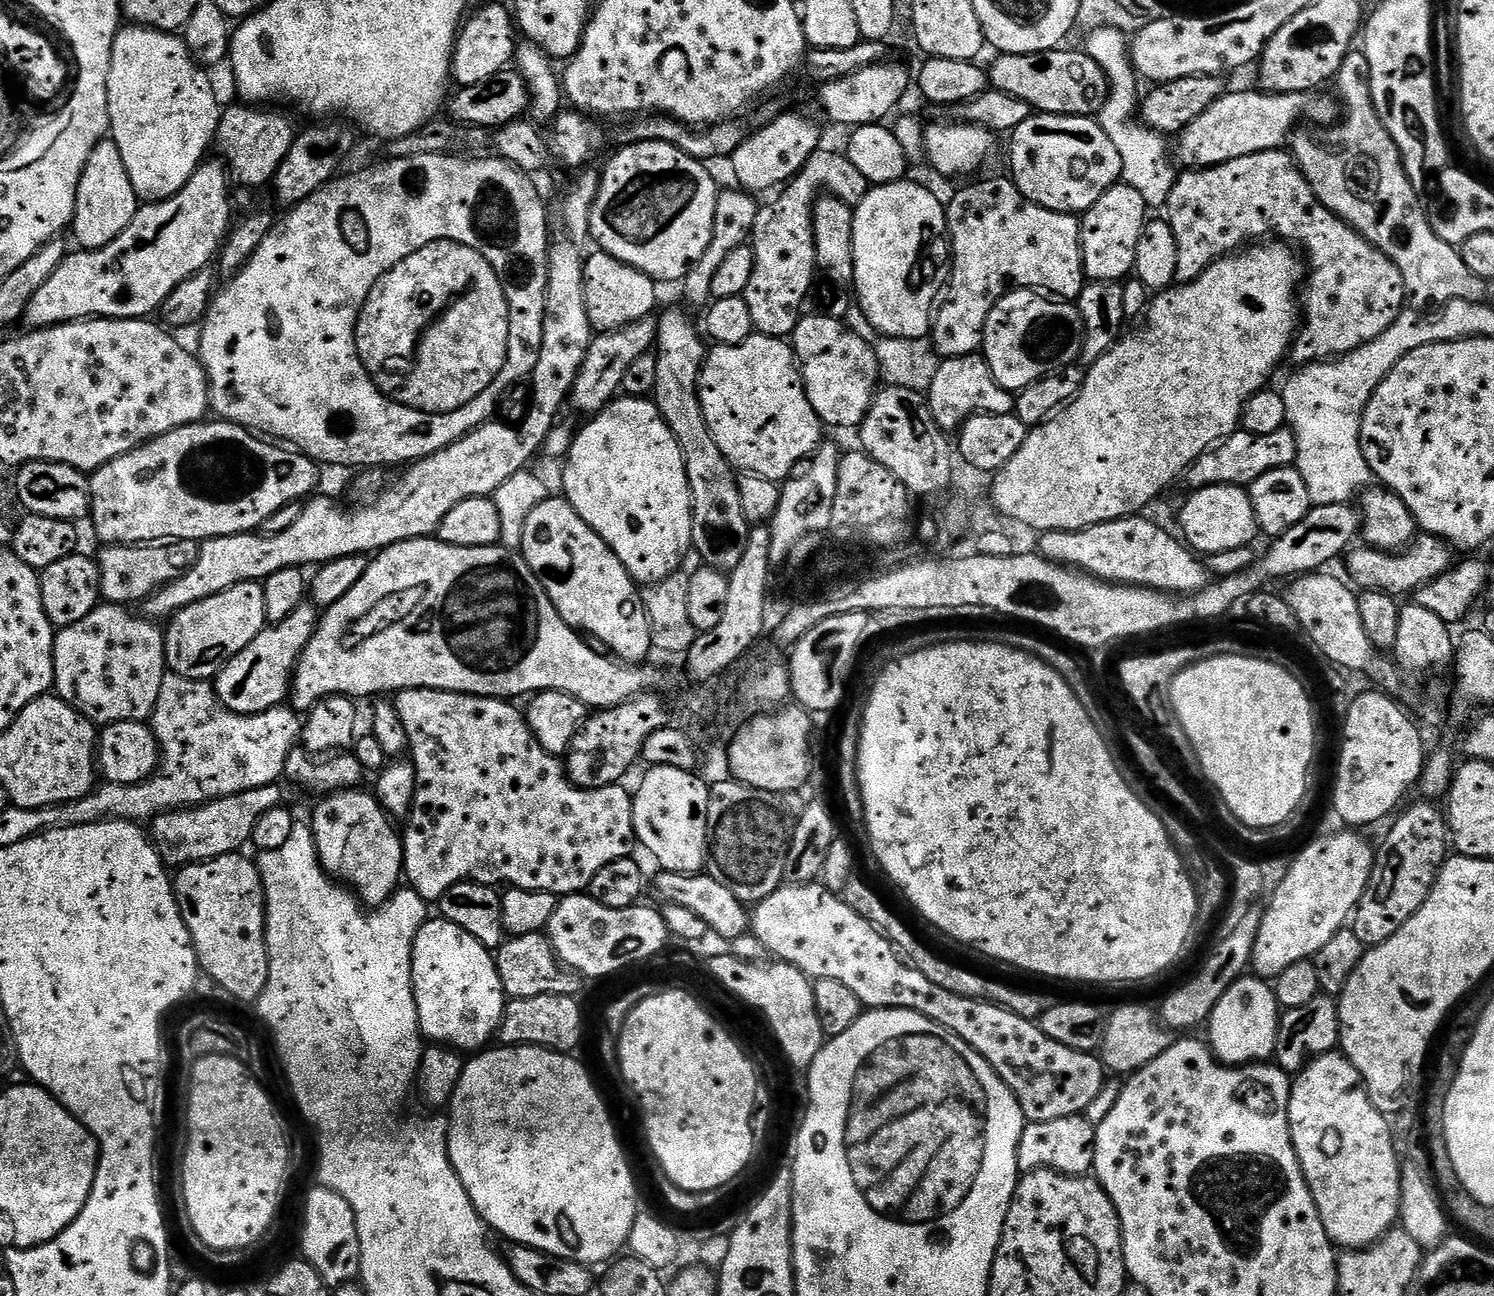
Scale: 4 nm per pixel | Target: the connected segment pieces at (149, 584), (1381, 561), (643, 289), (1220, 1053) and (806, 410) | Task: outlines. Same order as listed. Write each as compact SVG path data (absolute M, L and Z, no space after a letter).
M177 540L175 543L110 544L99 550L101 597L109 604L136 606L171 580L177 580L185 568L194 566L198 548L193 541Z
M1417 535L1411 546L1398 552L1383 552L1367 546L1359 547L1353 547L1347 553L1346 561L1348 560L1349 577L1347 576L1347 579L1360 592L1384 592L1388 596L1403 598L1407 592L1408 595L1415 593L1416 589L1424 584L1429 584L1431 580L1447 572L1450 567L1449 545L1438 539L1437 536Z
M599 250L593 253L593 256L589 255L584 261L586 314L593 333L618 332L628 324L636 324L644 316L653 315L657 311L657 281L610 254Z
M1240 977L1227 988L1209 1016L1209 1047L1217 1060L1229 1066L1267 1061L1275 1055L1279 1017L1275 989L1259 977Z
M759 334L748 336L746 342L735 344L734 346L718 344L705 355L704 366L700 370L700 405L706 418L706 426L710 430L710 434L714 434L714 442L718 442L718 450L722 450L722 454L732 463L733 468L740 472L753 472L762 478L770 478L777 482L789 479L796 465L808 459L822 443L822 437L820 437L822 425L818 414L814 410L814 406L810 406L808 401L808 395L804 389L804 377L801 369L798 367L795 351L789 345L787 348L784 344L787 343L783 339L774 336L761 336Z

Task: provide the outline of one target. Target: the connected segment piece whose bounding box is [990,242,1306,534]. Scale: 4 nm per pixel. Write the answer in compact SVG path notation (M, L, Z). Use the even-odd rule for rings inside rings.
M1256 242L1230 256L1215 260L1210 267L1189 284L1173 286L1151 297L1143 317L1144 329L1141 332L1129 331L1121 335L1115 346L1098 362L1087 365L1084 381L1080 392L1071 404L1064 405L1059 412L1042 424L1031 429L1022 442L1022 450L1006 462L1000 471L995 473L990 484L992 504L1008 520L1022 522L1024 527L1037 533L1045 532L1078 532L1081 528L1089 528L1095 524L1105 524L1111 520L1122 520L1125 516L1134 516L1145 511L1144 507L1159 494L1163 488L1168 488L1176 480L1176 475L1187 473L1188 467L1210 448L1215 448L1220 441L1231 436L1240 428L1240 415L1245 402L1253 394L1269 383L1272 371L1280 364L1283 356L1289 355L1292 341L1302 320L1302 304L1298 293L1306 280L1306 264L1291 252L1284 242Z

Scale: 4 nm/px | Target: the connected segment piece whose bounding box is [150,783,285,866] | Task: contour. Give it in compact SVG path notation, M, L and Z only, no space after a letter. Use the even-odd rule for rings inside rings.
M279 783L267 784L217 800L209 800L208 803L198 804L195 808L161 812L151 821L150 839L153 845L159 848L165 861L172 863L173 860L176 866L239 853L243 849L240 847L251 841L258 818L262 818L266 810L281 807L285 803L280 787Z

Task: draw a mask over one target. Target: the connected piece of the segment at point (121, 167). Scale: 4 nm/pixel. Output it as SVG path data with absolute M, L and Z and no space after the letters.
M110 138L100 140L82 170L76 191L76 209L70 232L76 235L80 243L77 245L81 249L91 250L114 242L114 238L130 226L137 207L138 197L130 182L130 174L126 174L126 162L122 162L122 154L118 154L118 146Z

